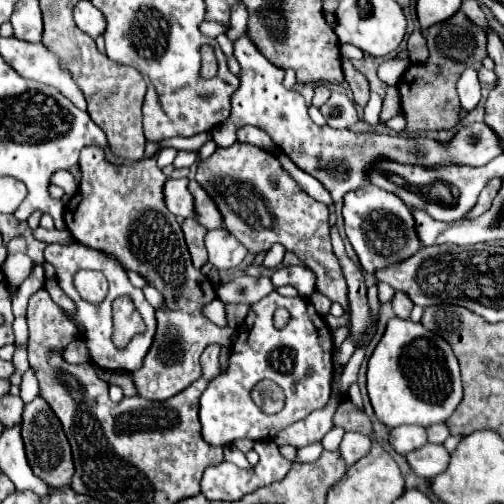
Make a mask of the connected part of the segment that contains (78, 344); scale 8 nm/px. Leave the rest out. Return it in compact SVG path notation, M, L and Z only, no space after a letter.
M73 340L67 350L65 350L65 360L69 360L71 364L83 364L83 362L91 362L87 356L87 346L83 344L83 340Z

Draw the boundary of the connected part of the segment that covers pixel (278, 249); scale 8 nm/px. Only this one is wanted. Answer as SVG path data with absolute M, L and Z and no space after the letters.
M273 244L273 246L271 246L271 250L265 254L263 266L265 266L265 268L275 268L275 266L279 266L279 264L281 264L283 256L285 256L285 248L283 248L281 244Z

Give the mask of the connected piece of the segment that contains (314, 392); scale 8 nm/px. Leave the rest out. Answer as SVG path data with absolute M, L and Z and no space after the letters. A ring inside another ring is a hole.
M271 292L271 296L251 306L239 328L239 340L231 350L229 370L219 374L201 396L199 418L203 420L203 438L213 446L227 446L239 438L273 440L289 424L323 408L331 396L331 380L333 340L324 319L317 316L307 298L285 298ZM279 306L291 314L287 326L281 330L273 326L273 314ZM261 380L273 380L285 390L285 408L275 416L263 414L249 396L251 388Z

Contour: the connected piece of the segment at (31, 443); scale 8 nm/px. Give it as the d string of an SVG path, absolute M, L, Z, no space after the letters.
M35 398L31 404L25 406L21 434L23 434L23 442L25 442L27 460L31 464L31 470L35 472L35 476L39 476L43 482L47 482L49 488L69 486L73 472L75 472L71 448L69 448L69 442L65 438L59 418L53 414L53 410L47 406L47 402L43 402L43 398Z

